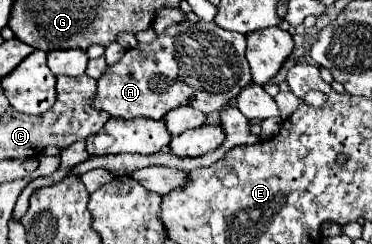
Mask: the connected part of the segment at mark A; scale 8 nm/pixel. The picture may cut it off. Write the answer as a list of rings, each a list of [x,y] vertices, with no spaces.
[[[185,19],[185,21],[179,21],[179,23],[171,25],[171,27],[167,27],[163,33],[157,35],[155,41],[151,41],[151,43],[139,43],[137,47],[127,49],[127,53],[125,53],[115,65],[109,65],[107,71],[103,73],[103,77],[97,79],[97,95],[91,99],[91,107],[99,109],[99,111],[105,111],[105,113],[107,113],[109,117],[113,117],[113,119],[137,119],[137,117],[163,119],[171,109],[177,109],[177,107],[183,107],[183,105],[193,107],[193,109],[199,109],[199,111],[203,111],[203,113],[213,113],[213,111],[221,111],[221,109],[223,109],[229,101],[233,101],[233,99],[239,95],[239,91],[241,91],[245,85],[249,85],[249,83],[251,83],[251,73],[249,73],[249,63],[247,63],[247,59],[245,59],[245,37],[243,37],[241,33],[231,33],[231,31],[227,31],[227,29],[221,29],[219,25],[215,25],[215,21],[203,21],[203,19],[199,19],[199,21],[189,21],[189,19]]]

